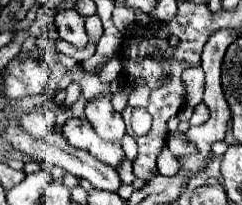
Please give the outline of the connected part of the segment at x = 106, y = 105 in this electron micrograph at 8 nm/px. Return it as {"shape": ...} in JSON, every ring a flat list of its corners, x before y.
{"shape":[[99,95,85,103,85,117,97,131,101,139,117,141,125,135,125,123,121,113,117,113,111,105,109,95]]}

